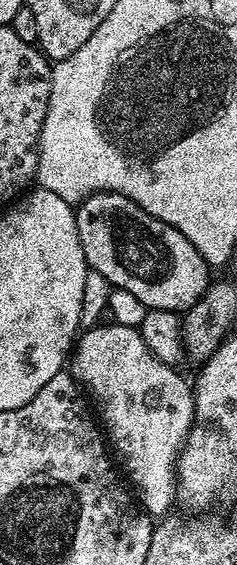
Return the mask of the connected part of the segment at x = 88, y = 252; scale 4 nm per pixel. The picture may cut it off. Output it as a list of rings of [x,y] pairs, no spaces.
[[[95,192],[86,196],[75,208],[75,221],[88,269],[99,271],[112,289],[124,288],[129,291],[147,309],[156,308],[182,314],[192,308],[213,283],[212,269],[207,259],[193,246],[193,242],[189,242],[189,238],[185,238],[185,234],[173,226],[150,216],[140,204],[125,198],[125,194]]]

